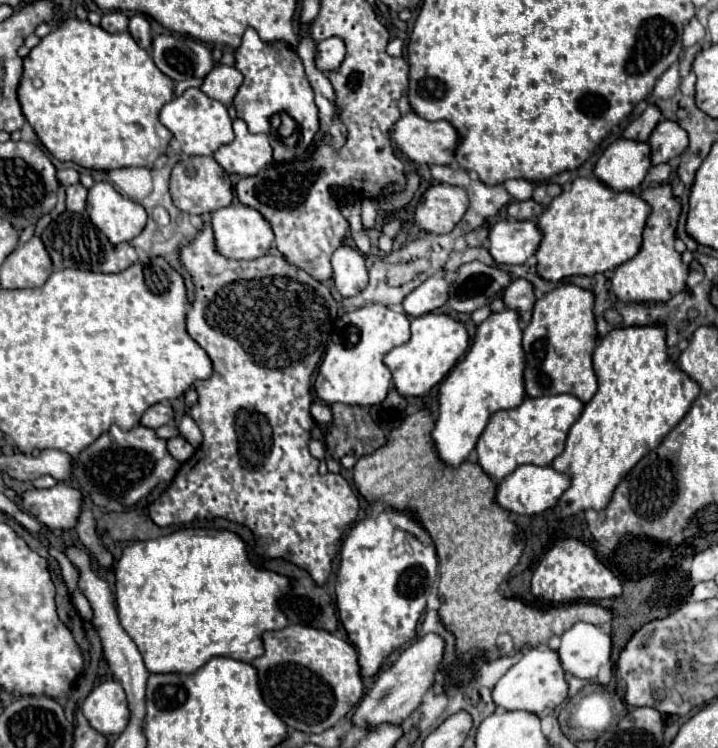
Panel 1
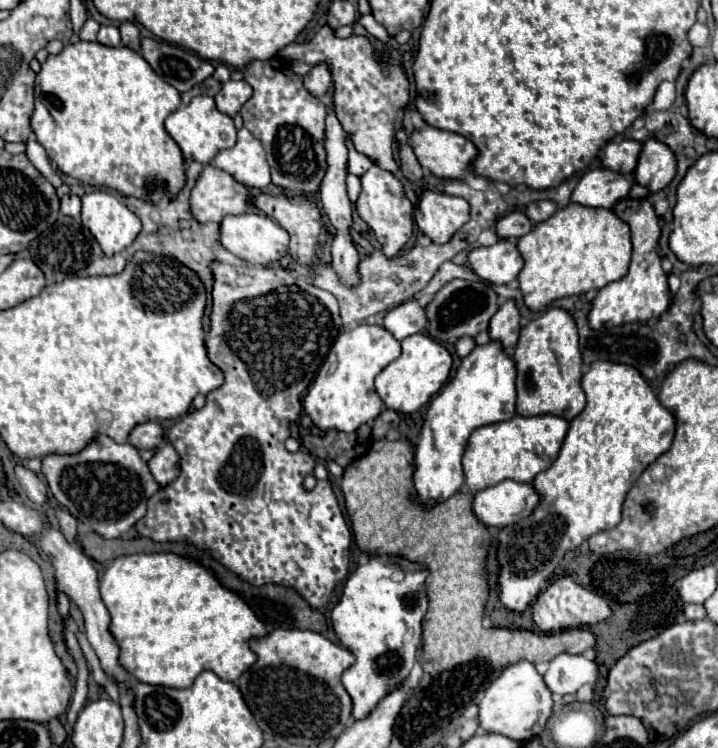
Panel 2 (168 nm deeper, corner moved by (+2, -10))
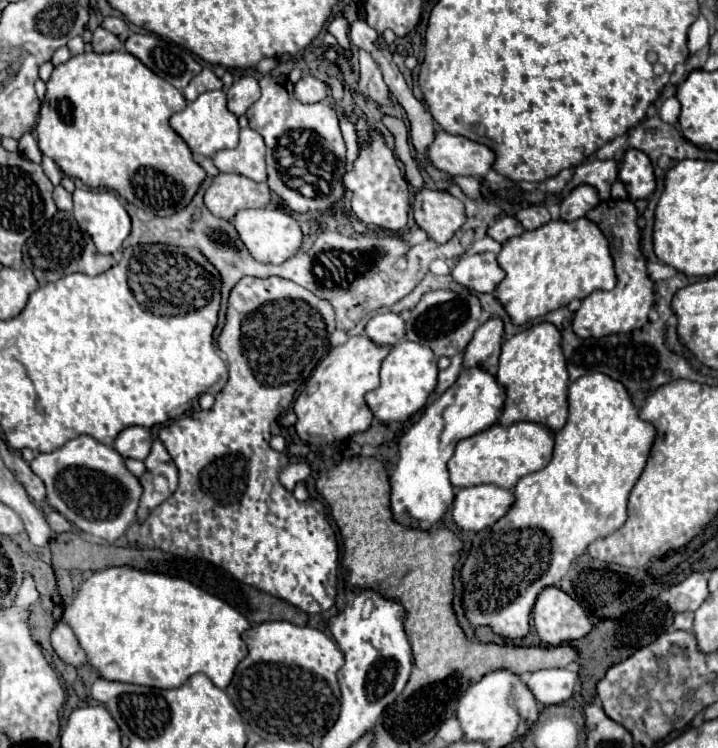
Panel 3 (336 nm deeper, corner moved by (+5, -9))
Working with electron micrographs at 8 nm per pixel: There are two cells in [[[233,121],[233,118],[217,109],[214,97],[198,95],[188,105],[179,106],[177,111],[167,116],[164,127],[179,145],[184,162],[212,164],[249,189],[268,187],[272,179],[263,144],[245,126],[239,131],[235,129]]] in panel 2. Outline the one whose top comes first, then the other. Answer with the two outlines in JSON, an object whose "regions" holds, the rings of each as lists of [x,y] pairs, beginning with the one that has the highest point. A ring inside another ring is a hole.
{"regions":[[[[198,95],[191,99],[188,105],[179,106],[167,116],[164,127],[179,145],[184,162],[198,161],[198,163],[212,164],[217,152],[231,149],[237,144],[237,132],[233,124],[233,118],[219,111],[215,104],[215,98],[209,95]]],[[[245,126],[237,132],[237,144],[217,152],[212,165],[249,189],[268,187],[272,183],[263,144]]]]}

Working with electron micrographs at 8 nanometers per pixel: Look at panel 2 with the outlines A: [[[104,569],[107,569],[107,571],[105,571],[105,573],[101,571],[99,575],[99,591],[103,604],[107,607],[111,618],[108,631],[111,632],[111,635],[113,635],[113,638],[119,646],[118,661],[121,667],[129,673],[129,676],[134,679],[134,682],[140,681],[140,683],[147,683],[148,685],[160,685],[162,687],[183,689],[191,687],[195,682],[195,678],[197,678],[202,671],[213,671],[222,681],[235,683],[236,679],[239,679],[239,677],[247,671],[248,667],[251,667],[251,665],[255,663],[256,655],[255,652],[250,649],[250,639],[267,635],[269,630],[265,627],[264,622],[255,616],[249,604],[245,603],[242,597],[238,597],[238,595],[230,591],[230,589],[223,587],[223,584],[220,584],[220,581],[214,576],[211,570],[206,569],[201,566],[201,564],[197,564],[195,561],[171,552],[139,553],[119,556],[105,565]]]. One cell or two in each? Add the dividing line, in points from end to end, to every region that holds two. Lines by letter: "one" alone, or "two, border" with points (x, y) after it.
A: one

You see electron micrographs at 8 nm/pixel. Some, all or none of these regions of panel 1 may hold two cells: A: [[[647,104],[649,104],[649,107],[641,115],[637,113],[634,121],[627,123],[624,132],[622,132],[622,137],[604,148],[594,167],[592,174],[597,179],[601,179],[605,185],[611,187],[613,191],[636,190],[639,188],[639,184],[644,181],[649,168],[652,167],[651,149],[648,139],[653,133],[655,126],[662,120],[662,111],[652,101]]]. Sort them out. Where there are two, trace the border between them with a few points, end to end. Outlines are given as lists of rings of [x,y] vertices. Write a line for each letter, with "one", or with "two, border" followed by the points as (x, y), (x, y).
A: two, border (621, 137), (637, 138), (647, 142)

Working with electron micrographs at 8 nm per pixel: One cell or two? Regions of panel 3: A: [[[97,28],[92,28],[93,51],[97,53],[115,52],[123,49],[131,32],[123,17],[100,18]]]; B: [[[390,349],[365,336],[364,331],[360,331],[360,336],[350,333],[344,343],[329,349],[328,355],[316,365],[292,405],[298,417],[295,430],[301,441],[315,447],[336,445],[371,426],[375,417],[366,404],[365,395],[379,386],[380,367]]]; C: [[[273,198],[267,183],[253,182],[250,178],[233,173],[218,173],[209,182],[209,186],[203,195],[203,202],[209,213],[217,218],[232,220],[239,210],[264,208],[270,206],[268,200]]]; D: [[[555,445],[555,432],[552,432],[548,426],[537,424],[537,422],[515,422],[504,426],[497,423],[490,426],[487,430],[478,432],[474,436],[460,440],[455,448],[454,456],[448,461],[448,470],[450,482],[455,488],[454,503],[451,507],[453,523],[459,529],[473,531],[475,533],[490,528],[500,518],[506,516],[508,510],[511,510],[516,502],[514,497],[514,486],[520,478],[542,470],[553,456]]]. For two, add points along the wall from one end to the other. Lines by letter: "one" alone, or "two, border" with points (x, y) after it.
A: two, border (98, 23), (110, 30), (122, 43)
B: one
C: one
D: two, border (512, 489), (501, 487), (495, 483), (480, 483), (460, 487), (456, 490)

